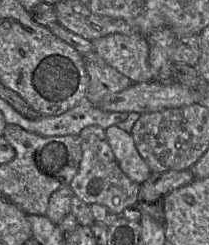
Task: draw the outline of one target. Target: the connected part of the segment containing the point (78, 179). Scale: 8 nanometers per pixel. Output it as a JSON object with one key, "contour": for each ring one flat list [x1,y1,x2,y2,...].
{"contour":[[97,125,85,127,79,137,82,159,79,170,70,183,74,196,89,206,100,204,121,216,125,208,137,204,140,184,129,179,120,169,103,128]]}

